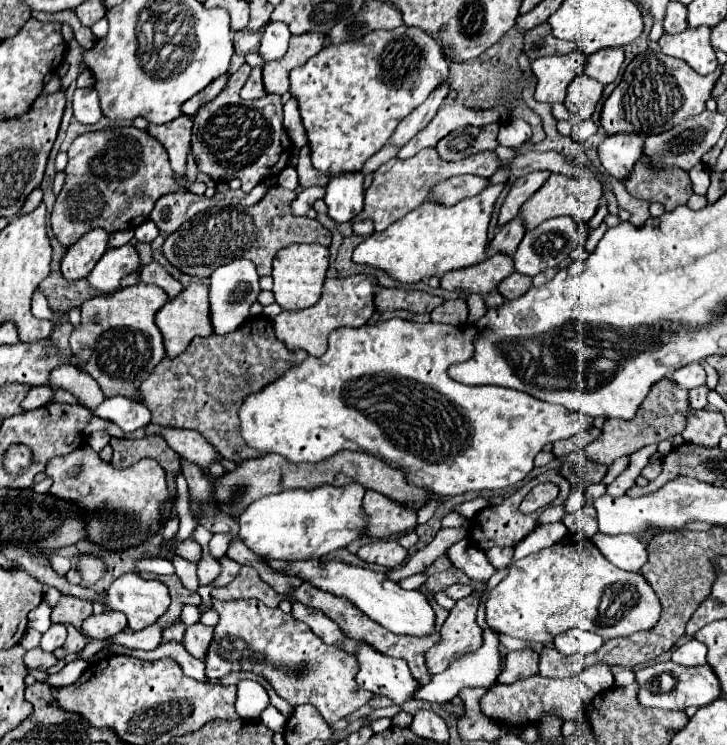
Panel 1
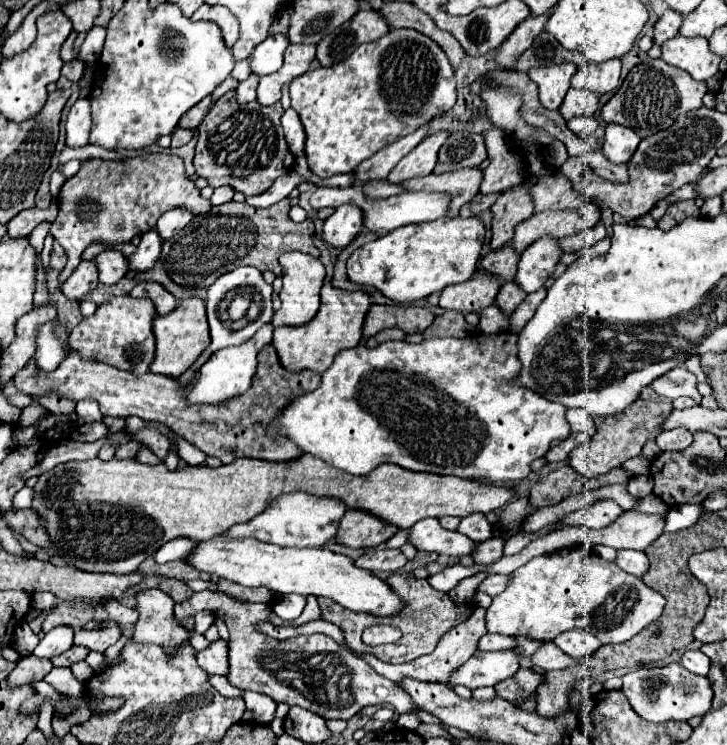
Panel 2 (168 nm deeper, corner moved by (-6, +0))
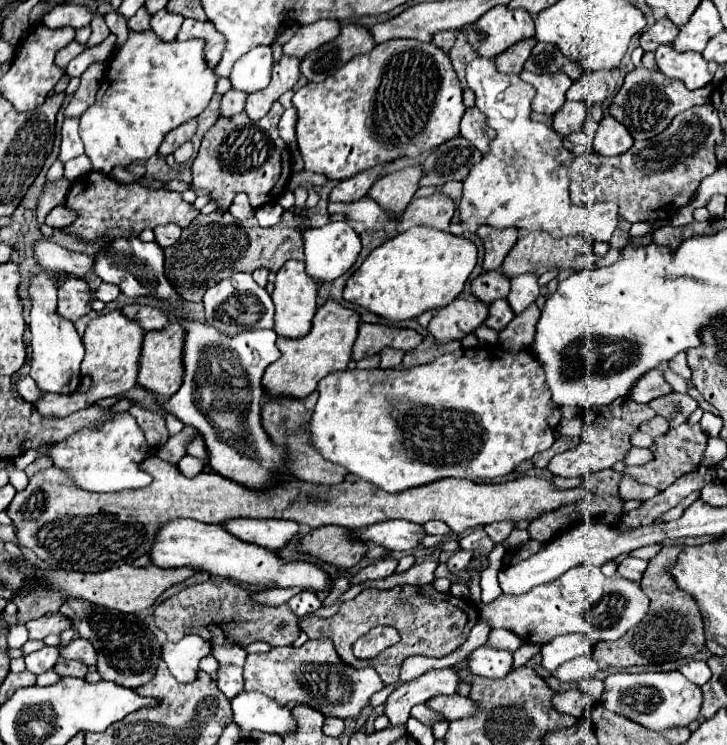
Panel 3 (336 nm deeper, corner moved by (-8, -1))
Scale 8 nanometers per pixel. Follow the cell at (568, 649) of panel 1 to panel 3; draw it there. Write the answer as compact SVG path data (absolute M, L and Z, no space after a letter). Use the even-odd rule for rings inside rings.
M567 633L567 635L555 637L553 641L549 641L541 647L541 655L543 655L541 663L547 671L555 671L561 663L587 655L589 651L591 651L591 641L587 635Z

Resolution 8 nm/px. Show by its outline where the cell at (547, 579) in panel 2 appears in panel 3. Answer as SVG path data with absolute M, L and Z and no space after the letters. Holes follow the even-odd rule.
M579 565L563 573L559 579L537 585L521 597L501 595L493 603L479 603L479 615L489 621L493 629L509 629L519 635L525 643L543 645L557 635L565 633L585 633L593 643L617 641L627 629L635 627L639 619L647 613L649 599L637 583L627 583L627 579L615 575L605 577L599 567Z

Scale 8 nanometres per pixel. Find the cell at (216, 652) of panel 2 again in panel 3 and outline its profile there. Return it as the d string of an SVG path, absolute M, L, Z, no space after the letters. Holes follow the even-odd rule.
M229 665L229 667L219 667L219 681L217 687L219 691L231 701L235 695L243 691L243 677L241 677L241 667Z

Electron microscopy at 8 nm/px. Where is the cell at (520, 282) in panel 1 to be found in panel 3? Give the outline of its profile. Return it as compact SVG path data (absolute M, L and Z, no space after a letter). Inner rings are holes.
M499 299L499 301L495 301L495 303L489 305L489 315L487 315L487 319L485 319L483 325L489 327L489 329L495 329L495 331L503 331L513 317L515 315L507 307L507 301L505 299Z

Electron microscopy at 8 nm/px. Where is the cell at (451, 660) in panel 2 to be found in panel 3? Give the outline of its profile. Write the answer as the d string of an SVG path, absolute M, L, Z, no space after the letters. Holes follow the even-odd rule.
M433 669L415 681L397 687L385 701L385 715L389 717L391 727L405 725L413 705L427 703L439 695L453 695L457 681L459 675L453 669Z

